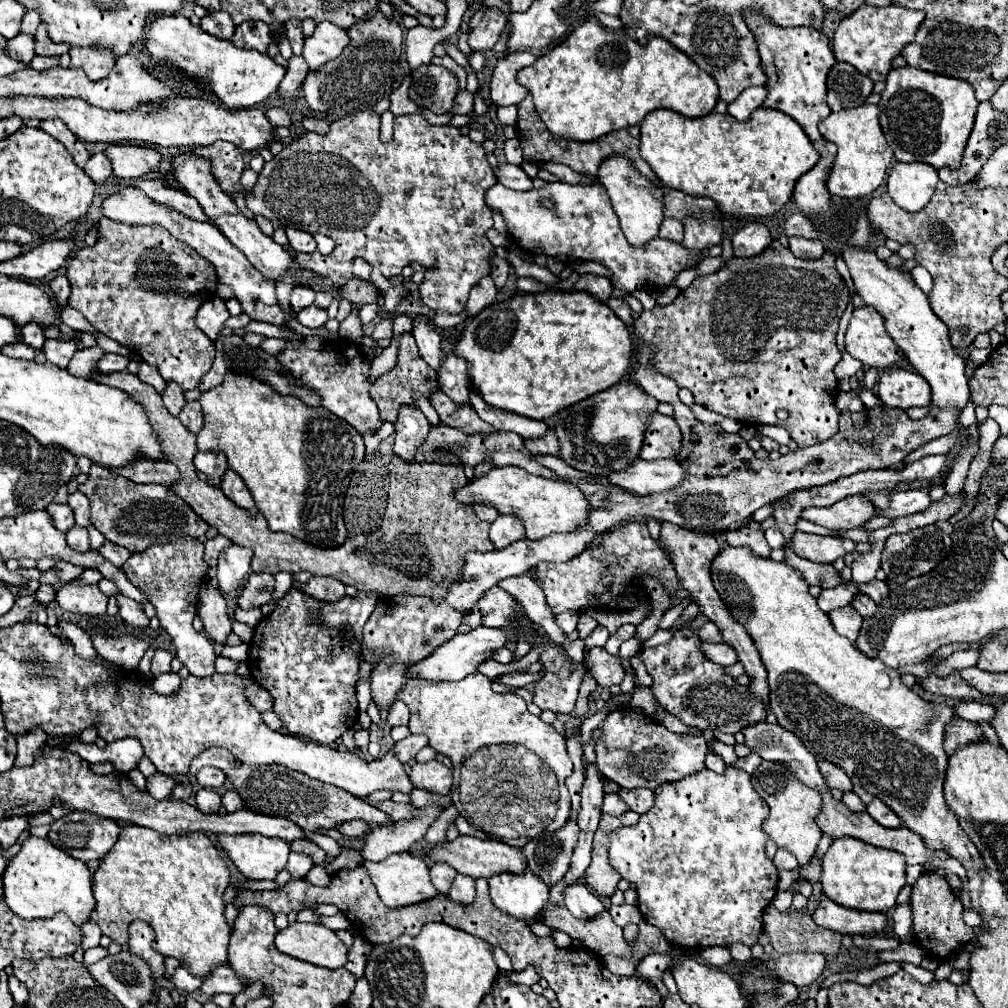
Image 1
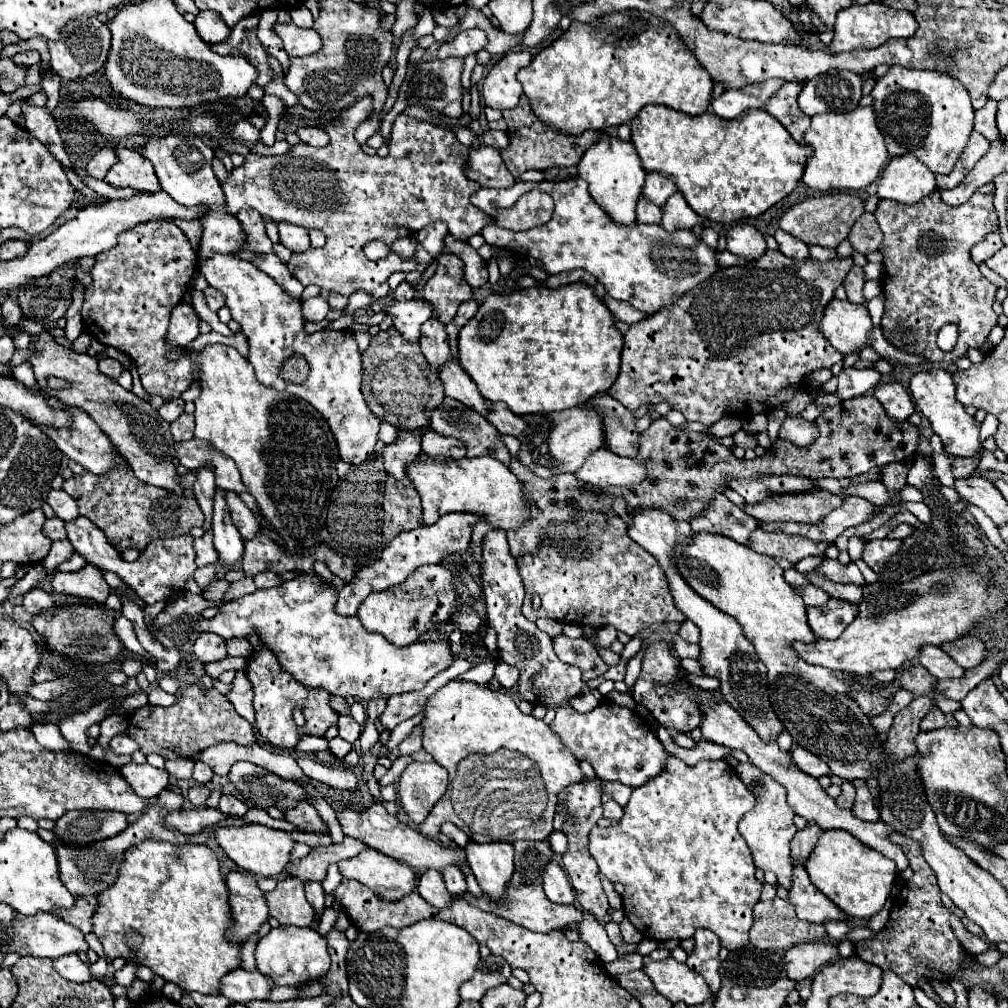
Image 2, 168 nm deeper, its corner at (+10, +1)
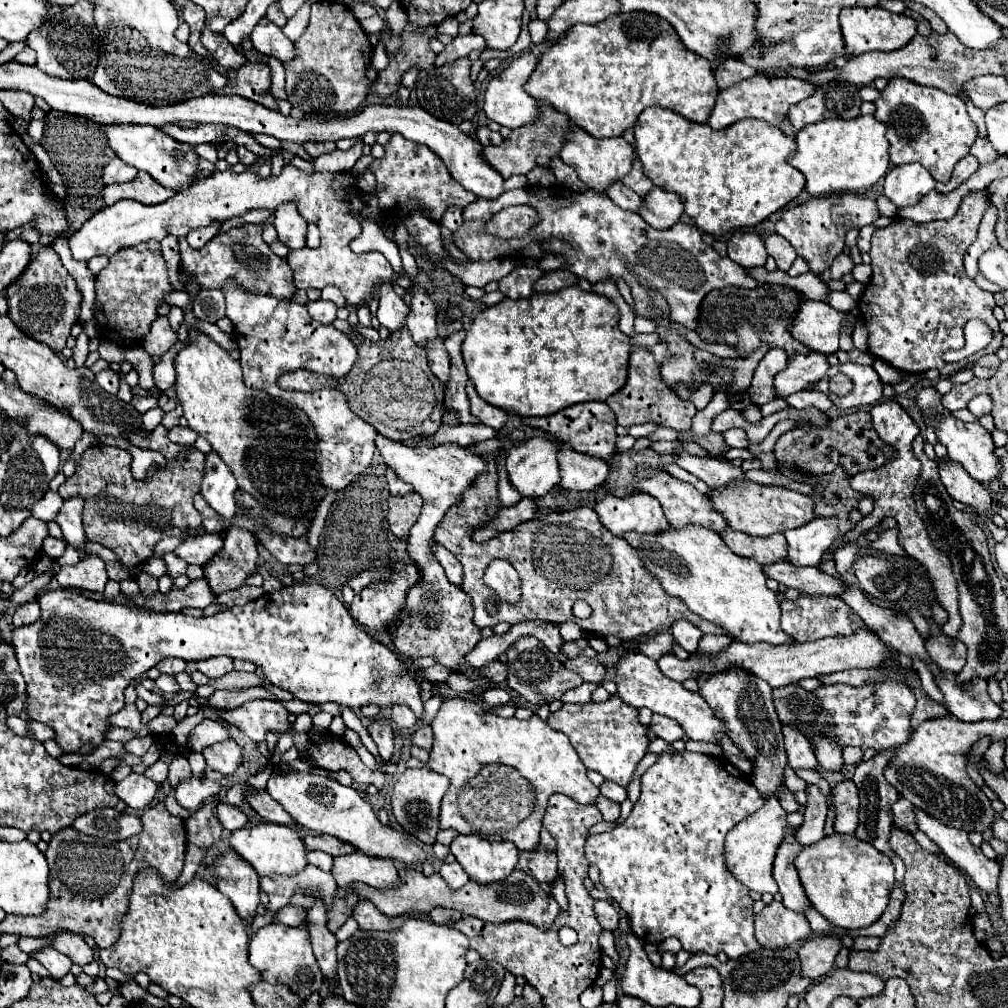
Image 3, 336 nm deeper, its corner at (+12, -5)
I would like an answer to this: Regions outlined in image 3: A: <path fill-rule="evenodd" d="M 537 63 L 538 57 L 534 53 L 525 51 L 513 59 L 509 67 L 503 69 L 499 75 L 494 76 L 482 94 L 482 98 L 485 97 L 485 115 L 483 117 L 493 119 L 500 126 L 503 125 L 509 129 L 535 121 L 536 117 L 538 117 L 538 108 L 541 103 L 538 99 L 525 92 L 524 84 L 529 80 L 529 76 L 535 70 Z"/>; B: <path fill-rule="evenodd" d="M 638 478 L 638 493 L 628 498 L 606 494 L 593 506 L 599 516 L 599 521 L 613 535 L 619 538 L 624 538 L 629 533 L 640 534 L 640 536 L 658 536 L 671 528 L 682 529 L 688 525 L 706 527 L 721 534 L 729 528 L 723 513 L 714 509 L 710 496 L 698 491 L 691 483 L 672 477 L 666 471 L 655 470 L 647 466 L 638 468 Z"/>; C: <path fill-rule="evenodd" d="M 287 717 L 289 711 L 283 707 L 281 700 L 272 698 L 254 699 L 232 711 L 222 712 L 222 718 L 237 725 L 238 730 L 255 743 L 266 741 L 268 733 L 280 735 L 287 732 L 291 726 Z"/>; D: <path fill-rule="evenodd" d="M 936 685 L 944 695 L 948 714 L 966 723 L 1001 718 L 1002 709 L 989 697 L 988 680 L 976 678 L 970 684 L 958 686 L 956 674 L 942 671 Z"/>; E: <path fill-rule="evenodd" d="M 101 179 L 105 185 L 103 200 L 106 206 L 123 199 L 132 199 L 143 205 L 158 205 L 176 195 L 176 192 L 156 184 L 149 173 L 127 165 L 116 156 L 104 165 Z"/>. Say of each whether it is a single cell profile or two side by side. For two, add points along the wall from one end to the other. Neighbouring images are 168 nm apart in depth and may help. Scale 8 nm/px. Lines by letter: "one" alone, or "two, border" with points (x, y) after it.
A: one
B: two, border (638, 492), (647, 492), (658, 502), (664, 516), (672, 527)
C: one
D: one
E: two, border (138, 170), (131, 180), (105, 185)

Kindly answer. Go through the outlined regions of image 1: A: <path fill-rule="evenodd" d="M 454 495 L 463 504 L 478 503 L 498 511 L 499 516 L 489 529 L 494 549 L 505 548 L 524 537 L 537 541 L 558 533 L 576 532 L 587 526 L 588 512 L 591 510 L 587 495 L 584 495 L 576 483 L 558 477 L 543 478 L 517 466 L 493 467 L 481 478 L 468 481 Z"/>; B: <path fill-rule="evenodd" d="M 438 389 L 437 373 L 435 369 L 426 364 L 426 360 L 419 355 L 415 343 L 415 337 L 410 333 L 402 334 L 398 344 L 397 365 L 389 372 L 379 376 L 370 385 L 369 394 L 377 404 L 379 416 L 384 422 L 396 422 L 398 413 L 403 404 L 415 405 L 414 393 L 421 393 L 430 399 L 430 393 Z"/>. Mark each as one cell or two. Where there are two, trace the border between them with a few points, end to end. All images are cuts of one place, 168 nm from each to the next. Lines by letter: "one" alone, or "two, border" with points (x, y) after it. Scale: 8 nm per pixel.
A: two, border (499, 515), (516, 515), (523, 524), (526, 536)
B: one

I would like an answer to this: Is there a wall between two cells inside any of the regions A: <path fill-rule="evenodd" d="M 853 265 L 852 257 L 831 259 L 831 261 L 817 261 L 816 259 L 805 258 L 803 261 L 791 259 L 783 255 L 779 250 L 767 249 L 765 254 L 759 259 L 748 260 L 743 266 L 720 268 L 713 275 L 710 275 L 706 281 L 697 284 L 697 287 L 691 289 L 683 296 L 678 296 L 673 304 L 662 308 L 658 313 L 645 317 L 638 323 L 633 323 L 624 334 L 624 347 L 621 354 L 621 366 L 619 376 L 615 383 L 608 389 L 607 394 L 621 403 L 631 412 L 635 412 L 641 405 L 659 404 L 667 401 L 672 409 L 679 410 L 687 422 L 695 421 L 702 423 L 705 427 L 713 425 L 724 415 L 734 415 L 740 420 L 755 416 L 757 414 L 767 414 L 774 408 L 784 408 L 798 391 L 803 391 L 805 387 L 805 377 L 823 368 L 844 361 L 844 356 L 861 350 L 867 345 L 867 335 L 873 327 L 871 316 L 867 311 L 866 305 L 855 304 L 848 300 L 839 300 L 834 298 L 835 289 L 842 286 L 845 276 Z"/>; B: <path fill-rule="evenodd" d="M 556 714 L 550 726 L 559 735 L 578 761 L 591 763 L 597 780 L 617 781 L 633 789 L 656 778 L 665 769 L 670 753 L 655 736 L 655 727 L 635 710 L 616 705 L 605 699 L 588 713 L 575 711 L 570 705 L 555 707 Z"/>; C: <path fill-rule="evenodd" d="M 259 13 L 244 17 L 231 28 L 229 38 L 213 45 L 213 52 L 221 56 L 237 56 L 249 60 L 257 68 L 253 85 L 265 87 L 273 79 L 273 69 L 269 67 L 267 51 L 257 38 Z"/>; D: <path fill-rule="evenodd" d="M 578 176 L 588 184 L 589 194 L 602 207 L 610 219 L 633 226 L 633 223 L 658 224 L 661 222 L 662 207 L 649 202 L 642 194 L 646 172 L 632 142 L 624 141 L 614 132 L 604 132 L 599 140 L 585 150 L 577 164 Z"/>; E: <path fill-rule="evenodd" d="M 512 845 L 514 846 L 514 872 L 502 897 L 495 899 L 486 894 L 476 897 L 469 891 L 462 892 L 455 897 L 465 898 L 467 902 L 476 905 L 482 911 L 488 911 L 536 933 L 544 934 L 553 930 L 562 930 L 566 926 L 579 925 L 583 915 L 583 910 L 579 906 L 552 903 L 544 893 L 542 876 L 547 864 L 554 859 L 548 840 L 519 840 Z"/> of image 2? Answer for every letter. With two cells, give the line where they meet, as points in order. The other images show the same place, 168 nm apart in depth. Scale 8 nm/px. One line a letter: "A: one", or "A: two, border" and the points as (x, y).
A: two, border (834, 298), (824, 307), (823, 315), (818, 323), (818, 329), (822, 336), (844, 355)
B: one
C: one
D: two, border (642, 194), (636, 201), (636, 221)
E: one

